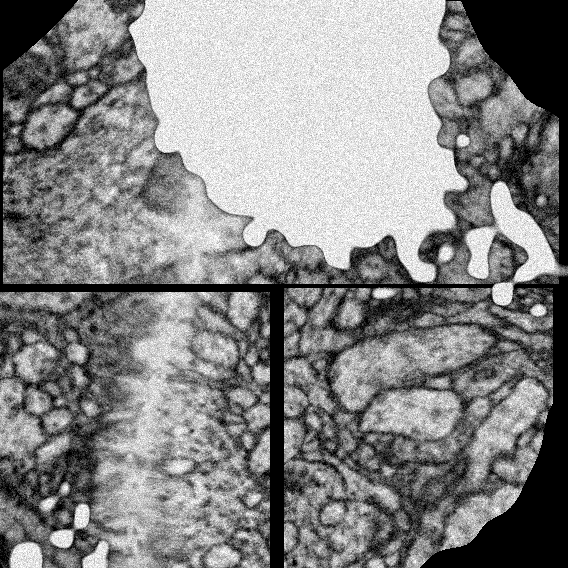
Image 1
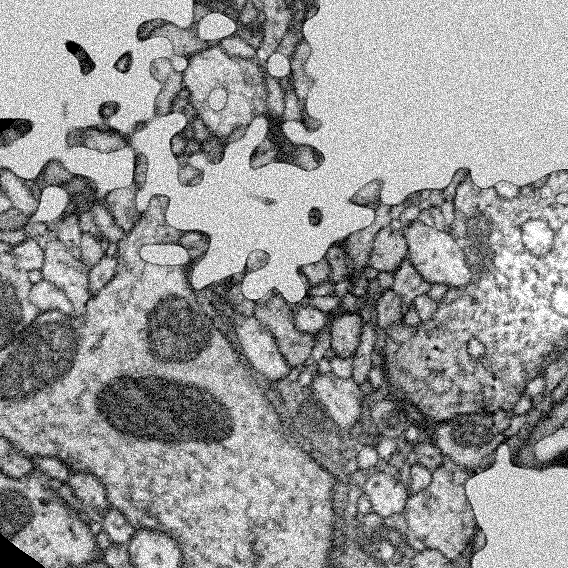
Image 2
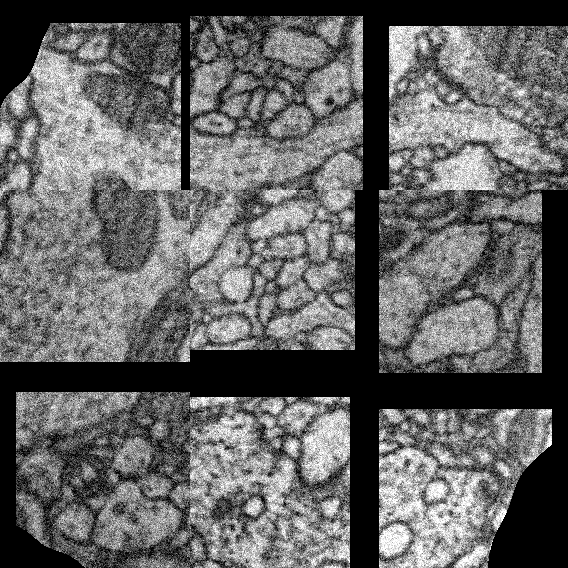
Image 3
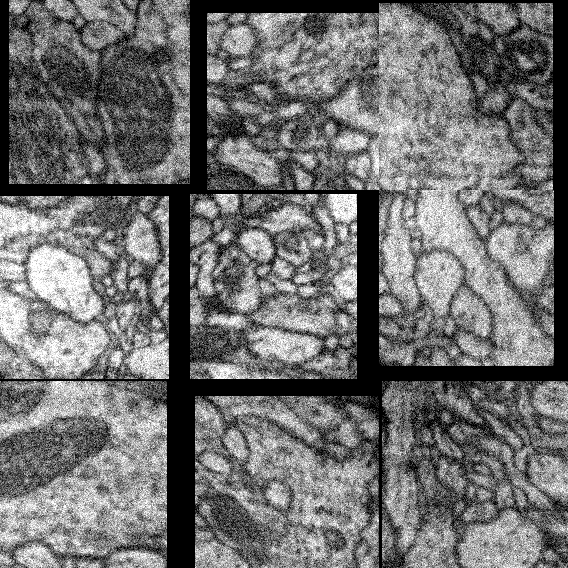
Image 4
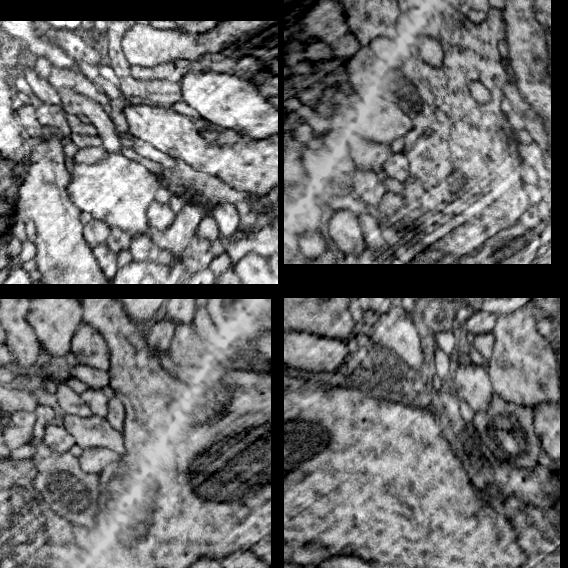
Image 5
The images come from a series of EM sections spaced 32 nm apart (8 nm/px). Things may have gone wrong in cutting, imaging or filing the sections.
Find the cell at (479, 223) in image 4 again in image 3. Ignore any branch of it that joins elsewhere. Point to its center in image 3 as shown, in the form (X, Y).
(393, 162)

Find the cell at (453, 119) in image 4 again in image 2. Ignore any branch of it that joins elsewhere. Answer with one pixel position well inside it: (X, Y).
(141, 391)

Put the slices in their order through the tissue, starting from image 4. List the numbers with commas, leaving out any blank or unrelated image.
4, 5, 2, 1, 3

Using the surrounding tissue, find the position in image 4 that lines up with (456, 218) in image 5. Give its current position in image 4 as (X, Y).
(317, 62)

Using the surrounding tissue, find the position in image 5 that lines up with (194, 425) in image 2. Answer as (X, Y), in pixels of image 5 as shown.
(295, 452)

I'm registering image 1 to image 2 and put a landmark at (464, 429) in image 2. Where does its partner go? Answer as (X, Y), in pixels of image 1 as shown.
(76, 462)

